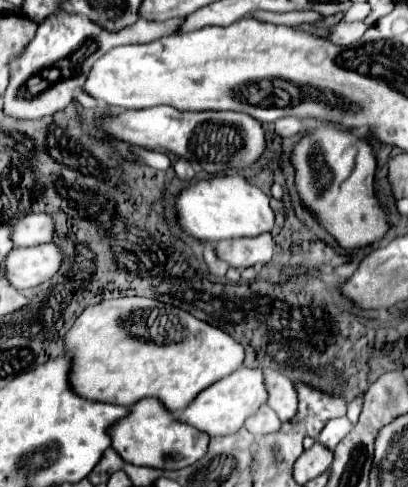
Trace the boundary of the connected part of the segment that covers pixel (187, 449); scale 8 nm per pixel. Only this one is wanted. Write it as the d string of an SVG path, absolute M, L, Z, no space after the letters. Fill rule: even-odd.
M149 397L139 401L135 407L131 407L131 413L123 421L119 421L115 427L111 427L111 439L113 439L115 451L127 463L177 471L205 457L211 437L195 429L193 425L179 421L173 413L169 413L169 409L163 407L159 399Z

